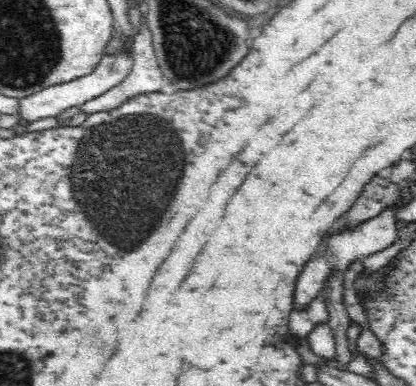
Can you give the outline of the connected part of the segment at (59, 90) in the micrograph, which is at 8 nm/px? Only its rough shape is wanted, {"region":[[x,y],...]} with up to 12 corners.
{"region":[[127,50],[107,54],[83,77],[19,99],[27,123],[55,117],[117,87],[133,67]]}

